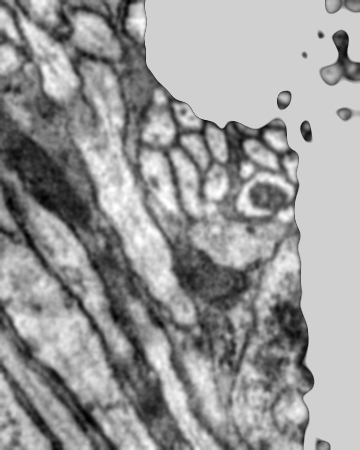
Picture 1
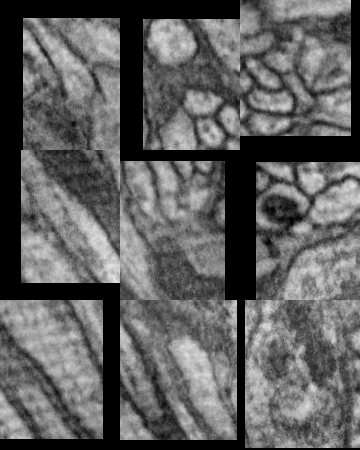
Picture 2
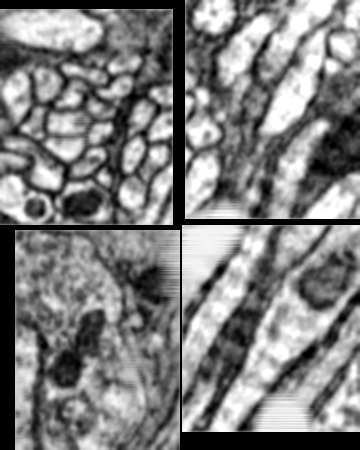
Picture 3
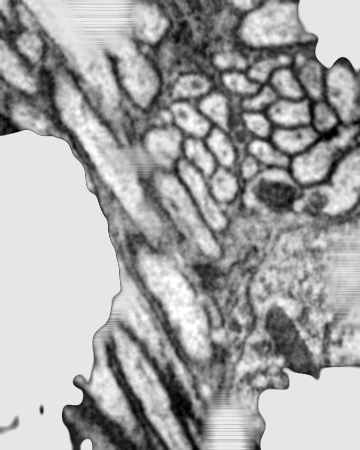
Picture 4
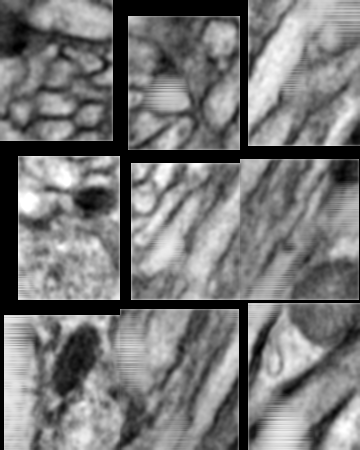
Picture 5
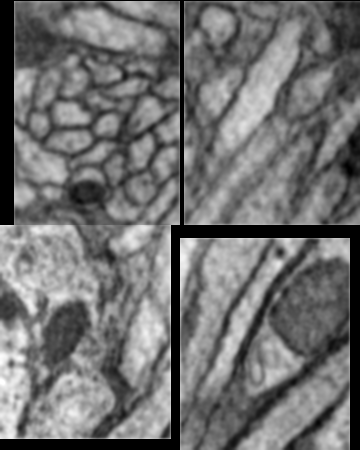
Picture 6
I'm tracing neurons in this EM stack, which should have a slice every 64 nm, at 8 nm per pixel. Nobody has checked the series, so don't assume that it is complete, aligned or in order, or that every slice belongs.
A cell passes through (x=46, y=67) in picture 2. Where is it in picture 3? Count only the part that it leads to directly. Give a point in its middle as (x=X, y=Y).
(x=359, y=15)

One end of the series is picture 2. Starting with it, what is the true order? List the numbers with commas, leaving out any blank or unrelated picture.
2, 1, 3, 4, 5, 6

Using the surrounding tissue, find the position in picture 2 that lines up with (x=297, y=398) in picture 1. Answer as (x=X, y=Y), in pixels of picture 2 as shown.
(x=301, y=395)

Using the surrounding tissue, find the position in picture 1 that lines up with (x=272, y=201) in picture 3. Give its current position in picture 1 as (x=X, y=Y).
(x=91, y=207)

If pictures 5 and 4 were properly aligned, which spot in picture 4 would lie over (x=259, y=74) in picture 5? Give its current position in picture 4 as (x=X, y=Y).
(x=108, y=78)

